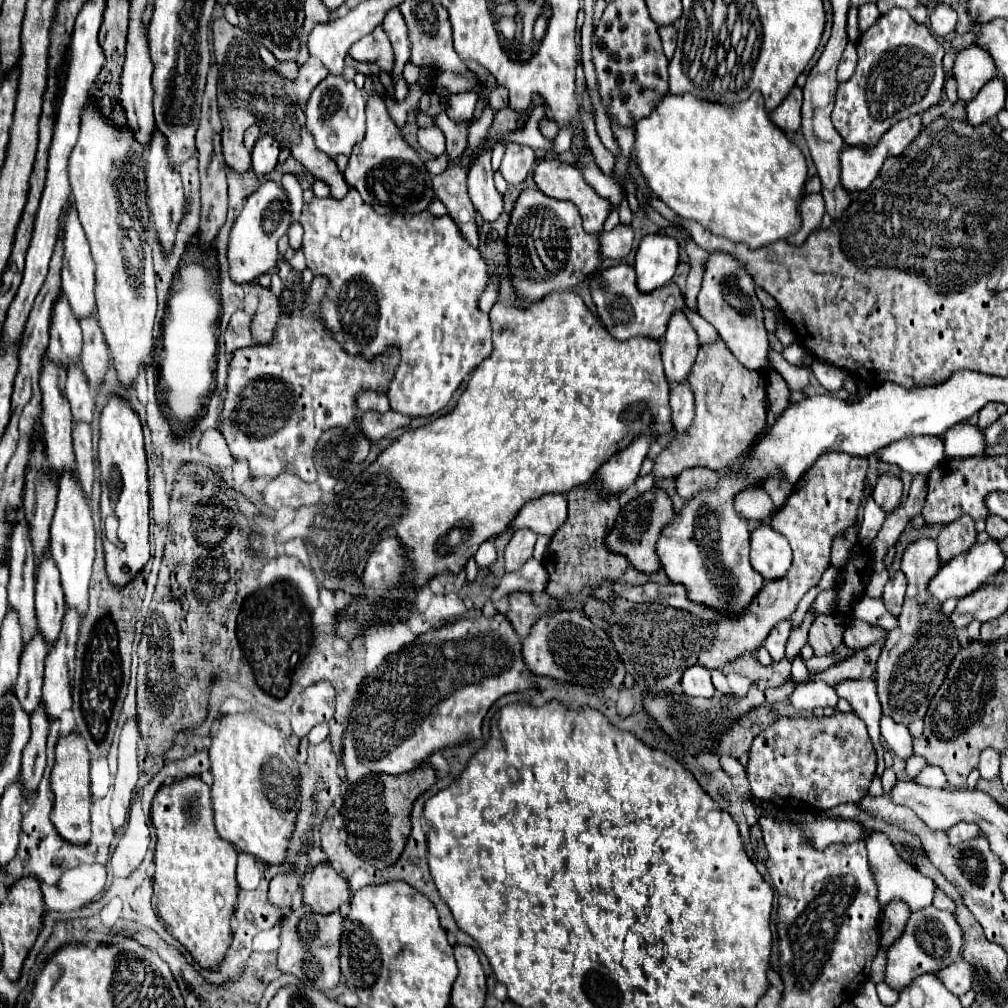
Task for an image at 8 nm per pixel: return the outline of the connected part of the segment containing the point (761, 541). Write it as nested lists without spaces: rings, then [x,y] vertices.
[[[760,525],[752,533],[750,563],[766,581],[782,579],[792,565],[792,551],[788,539],[776,533],[772,527]]]

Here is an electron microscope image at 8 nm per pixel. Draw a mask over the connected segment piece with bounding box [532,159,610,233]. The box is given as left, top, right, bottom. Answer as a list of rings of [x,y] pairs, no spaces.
[[[542,159],[542,161],[538,161],[532,177],[534,177],[536,187],[538,187],[544,195],[548,195],[548,197],[552,197],[552,199],[572,201],[572,203],[578,207],[578,211],[580,211],[580,215],[582,215],[582,225],[584,225],[584,229],[586,229],[588,233],[598,233],[598,231],[602,229],[602,225],[604,225],[606,217],[608,217],[608,211],[610,211],[610,203],[608,203],[606,199],[602,199],[602,197],[584,181],[582,173],[580,173],[576,167],[572,167],[570,163],[564,163],[564,161],[560,161],[560,159]]]

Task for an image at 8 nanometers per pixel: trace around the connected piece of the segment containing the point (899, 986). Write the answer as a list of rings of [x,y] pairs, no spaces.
[[[934,905],[916,909],[910,913],[908,923],[904,927],[904,935],[896,939],[896,943],[888,949],[888,965],[884,983],[896,991],[902,991],[912,983],[914,977],[924,973],[934,973],[948,967],[962,949],[962,931],[956,923],[956,917],[950,911],[936,909]]]

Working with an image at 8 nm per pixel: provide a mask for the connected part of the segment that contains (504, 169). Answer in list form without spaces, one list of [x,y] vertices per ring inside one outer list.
[[[508,143],[502,165],[500,165],[500,173],[508,181],[508,185],[522,185],[524,179],[528,177],[534,161],[536,161],[534,149],[526,147],[526,145]]]

